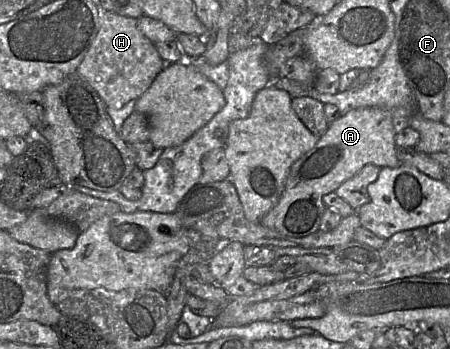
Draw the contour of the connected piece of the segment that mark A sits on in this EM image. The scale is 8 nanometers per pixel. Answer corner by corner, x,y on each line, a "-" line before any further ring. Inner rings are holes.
364,107
341,115
329,124
314,148
291,166
278,203
261,219
261,224
289,237
305,237
317,232
326,208
324,195
335,192
366,165
380,168
402,165
396,155
395,137
392,112
389,110

